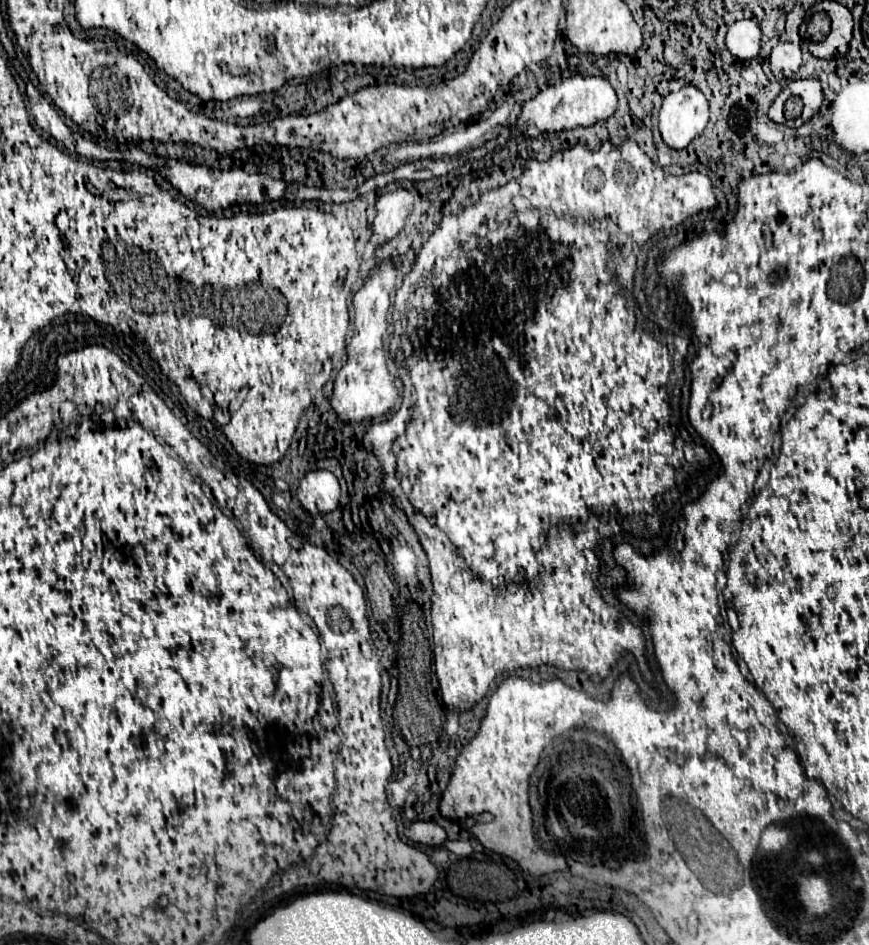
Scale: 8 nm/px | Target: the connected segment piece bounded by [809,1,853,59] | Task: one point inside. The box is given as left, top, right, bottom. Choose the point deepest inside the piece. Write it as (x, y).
(837, 43)

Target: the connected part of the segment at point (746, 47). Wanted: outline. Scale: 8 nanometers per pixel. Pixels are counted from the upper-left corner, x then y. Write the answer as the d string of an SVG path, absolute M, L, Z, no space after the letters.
M755 19L735 21L727 31L727 49L739 59L755 59L761 51L763 33Z

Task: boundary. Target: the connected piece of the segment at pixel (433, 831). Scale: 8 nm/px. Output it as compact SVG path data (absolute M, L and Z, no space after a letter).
M417 821L411 823L411 827L405 831L405 835L411 841L423 843L423 845L431 845L431 847L441 847L447 841L447 833L441 825L433 823L433 821Z

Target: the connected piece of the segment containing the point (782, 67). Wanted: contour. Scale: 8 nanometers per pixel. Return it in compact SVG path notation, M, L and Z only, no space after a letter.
M777 43L771 51L771 71L777 79L791 79L801 67L801 47L795 43Z

